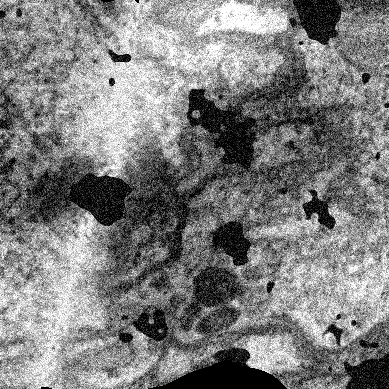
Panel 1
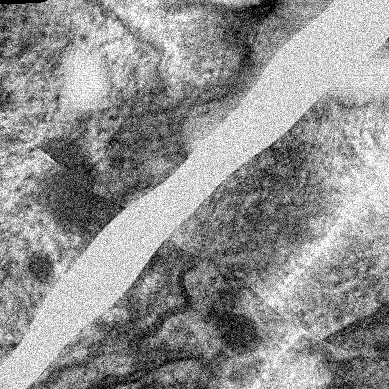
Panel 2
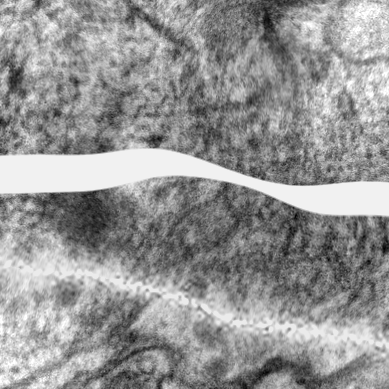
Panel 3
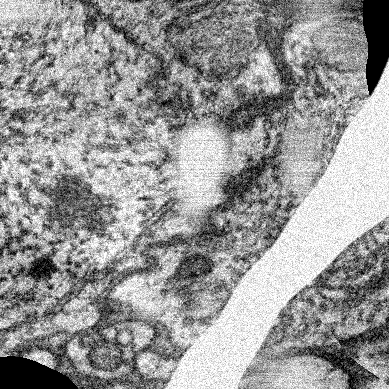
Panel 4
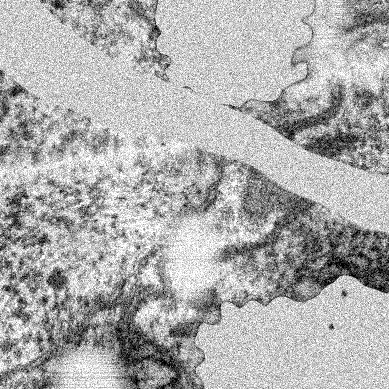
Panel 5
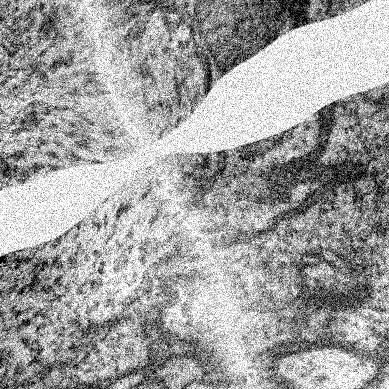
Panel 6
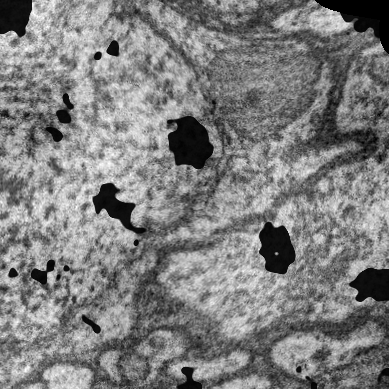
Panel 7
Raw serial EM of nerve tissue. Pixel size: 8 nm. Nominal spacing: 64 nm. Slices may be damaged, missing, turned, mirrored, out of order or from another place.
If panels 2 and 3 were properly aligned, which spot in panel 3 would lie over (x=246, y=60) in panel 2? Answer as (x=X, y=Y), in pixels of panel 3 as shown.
(x=267, y=41)

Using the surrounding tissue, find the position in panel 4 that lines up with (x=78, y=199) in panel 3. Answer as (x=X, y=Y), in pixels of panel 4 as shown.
(x=62, y=184)

